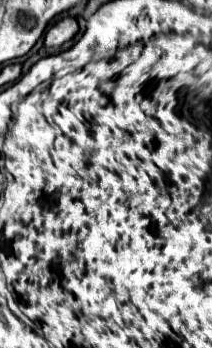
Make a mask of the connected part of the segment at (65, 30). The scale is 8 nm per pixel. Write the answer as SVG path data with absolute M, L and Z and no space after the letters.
M64 17L60 21L56 21L48 33L46 33L46 39L44 39L44 45L46 47L60 47L64 45L66 41L70 41L74 35L78 33L78 23L74 17Z

